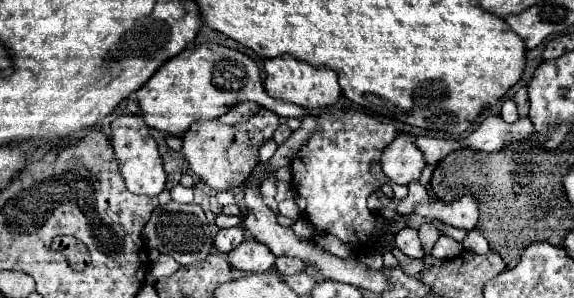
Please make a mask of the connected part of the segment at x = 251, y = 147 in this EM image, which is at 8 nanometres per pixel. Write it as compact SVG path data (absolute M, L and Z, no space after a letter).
M259 111L243 125L225 125L219 121L197 121L183 135L183 155L189 161L189 167L203 183L215 191L229 191L239 187L253 171L259 161L259 147L273 137L273 131L279 125L279 117L273 111Z

